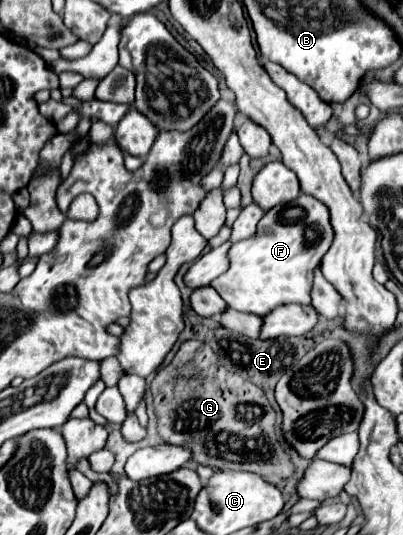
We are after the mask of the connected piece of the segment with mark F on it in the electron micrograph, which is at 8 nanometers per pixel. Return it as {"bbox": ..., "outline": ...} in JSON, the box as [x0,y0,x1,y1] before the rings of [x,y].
{"bbox":[210,195,332,317],"outline":[[[300,195],[288,207],[280,207],[280,211],[266,211],[258,223],[256,239],[232,245],[228,251],[230,269],[216,277],[210,287],[220,293],[226,307],[240,313],[256,313],[258,317],[264,317],[278,305],[308,305],[314,269],[320,265],[324,253],[328,253],[332,237],[328,207],[312,195]]]}

